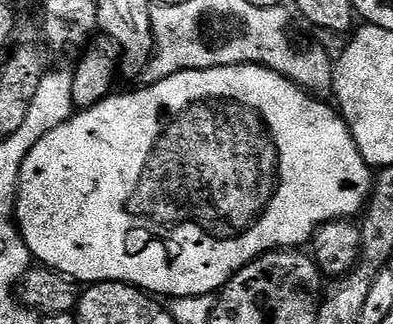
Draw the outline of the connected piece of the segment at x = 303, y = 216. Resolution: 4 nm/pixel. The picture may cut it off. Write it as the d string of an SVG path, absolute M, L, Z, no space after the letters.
M243 65L243 66L216 66L215 68L207 68L206 70L184 70L178 74L169 73L167 80L159 80L158 82L150 82L142 85L142 90L133 90L130 94L120 94L114 92L108 98L103 99L99 104L95 104L86 110L78 109L72 118L69 118L63 124L59 124L59 128L51 128L51 132L47 132L47 136L43 136L43 140L39 140L39 144L35 144L35 148L31 148L31 152L27 152L27 160L23 160L23 168L19 176L19 188L17 189L17 216L16 224L20 230L23 240L27 244L30 255L34 259L37 258L42 267L46 270L53 270L57 274L63 274L67 278L73 279L78 284L92 284L95 282L125 282L129 286L136 286L137 289L148 292L153 296L162 296L166 294L169 300L175 298L194 298L195 296L216 295L222 286L226 286L232 280L233 275L246 266L247 263L253 262L259 256L270 254L272 250L291 250L301 248L312 243L313 233L315 233L324 222L340 222L342 220L353 220L364 211L370 194L373 193L373 184L375 181L374 171L365 163L363 156L359 152L359 148L355 144L355 140L349 131L349 125L345 123L345 119L328 101L322 100L320 97L314 97L309 91L301 89L291 79L285 78L282 74L276 74L275 71L269 70L268 67L262 65Z

